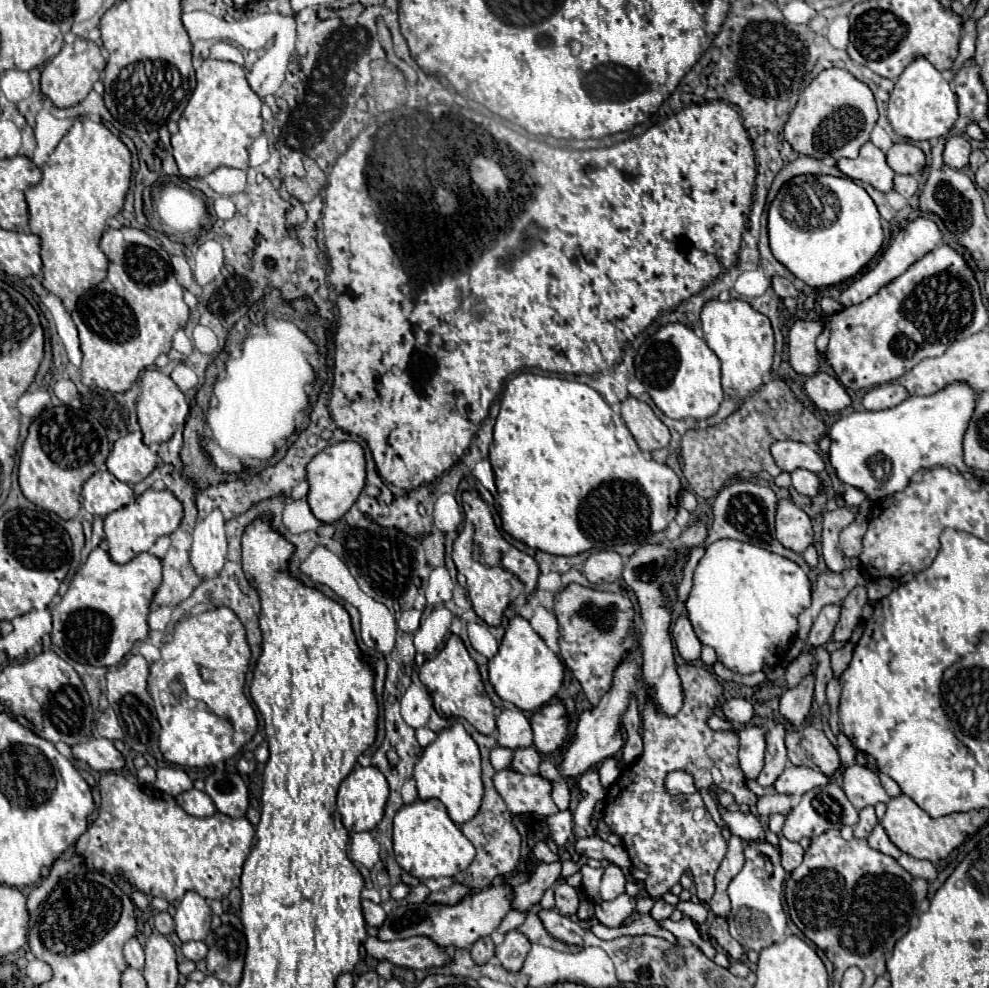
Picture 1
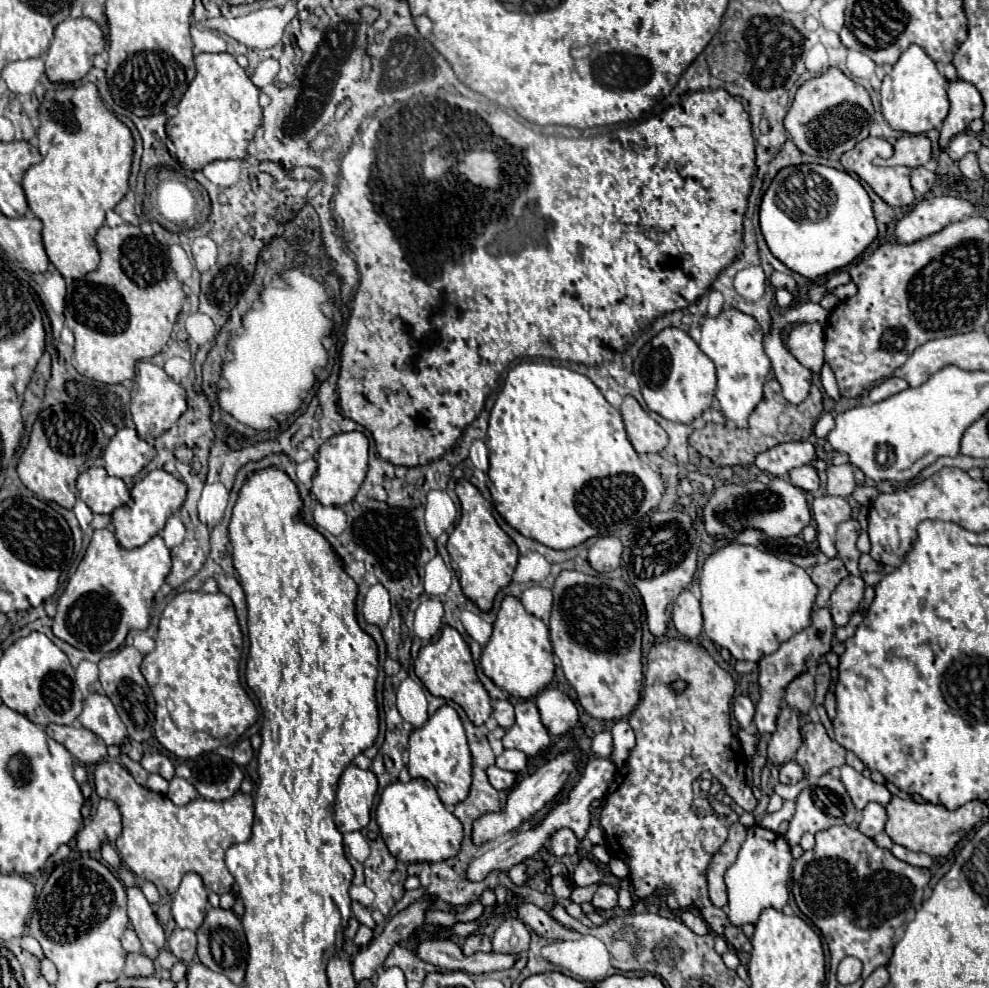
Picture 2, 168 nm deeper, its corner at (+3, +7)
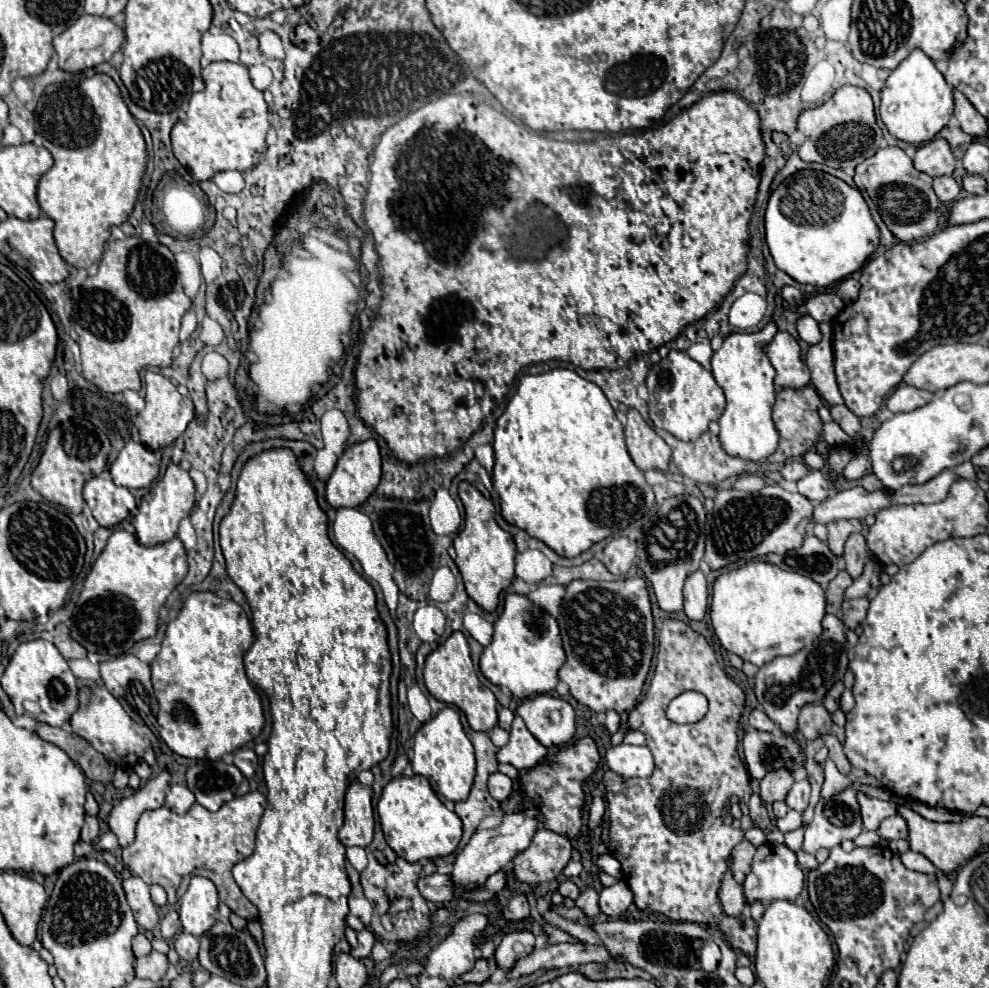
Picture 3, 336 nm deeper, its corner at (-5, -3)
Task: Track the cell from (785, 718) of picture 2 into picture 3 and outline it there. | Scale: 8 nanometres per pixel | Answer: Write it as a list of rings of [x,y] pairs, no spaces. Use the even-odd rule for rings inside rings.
[[[780,769],[776,773],[768,773],[760,781],[760,799],[766,805],[772,805],[776,801],[784,801],[788,795],[788,789],[792,787],[794,779],[786,769]]]

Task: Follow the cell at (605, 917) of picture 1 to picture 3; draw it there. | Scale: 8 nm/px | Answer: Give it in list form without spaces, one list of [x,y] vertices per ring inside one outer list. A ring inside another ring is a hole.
[[[618,881],[600,891],[600,909],[608,917],[622,915],[632,905],[632,891],[626,881]]]

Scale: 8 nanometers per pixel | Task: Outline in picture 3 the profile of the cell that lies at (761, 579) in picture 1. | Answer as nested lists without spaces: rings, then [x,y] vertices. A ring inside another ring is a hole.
[[[748,563],[720,575],[712,587],[710,619],[720,645],[758,667],[774,657],[794,655],[812,645],[822,633],[820,621],[824,615],[824,589],[810,577],[784,571],[772,563]]]

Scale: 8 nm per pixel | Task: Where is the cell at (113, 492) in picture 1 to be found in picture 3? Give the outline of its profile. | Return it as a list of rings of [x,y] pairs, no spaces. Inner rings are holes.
[[[108,470],[92,477],[84,485],[84,499],[92,509],[94,519],[106,529],[118,525],[136,509],[136,501],[132,493],[126,487],[114,485]]]

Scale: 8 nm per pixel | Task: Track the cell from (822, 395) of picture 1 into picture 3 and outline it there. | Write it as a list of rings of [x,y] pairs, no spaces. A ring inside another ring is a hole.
[[[778,331],[774,339],[764,347],[764,353],[776,369],[774,383],[778,387],[800,389],[800,385],[810,383],[810,371],[806,369],[798,352],[798,343],[790,333]]]

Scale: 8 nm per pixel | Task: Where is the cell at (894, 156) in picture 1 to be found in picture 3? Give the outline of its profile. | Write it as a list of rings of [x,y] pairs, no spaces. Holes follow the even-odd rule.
[[[932,139],[930,143],[918,147],[914,157],[914,167],[932,177],[952,175],[956,169],[956,157],[946,139]]]

